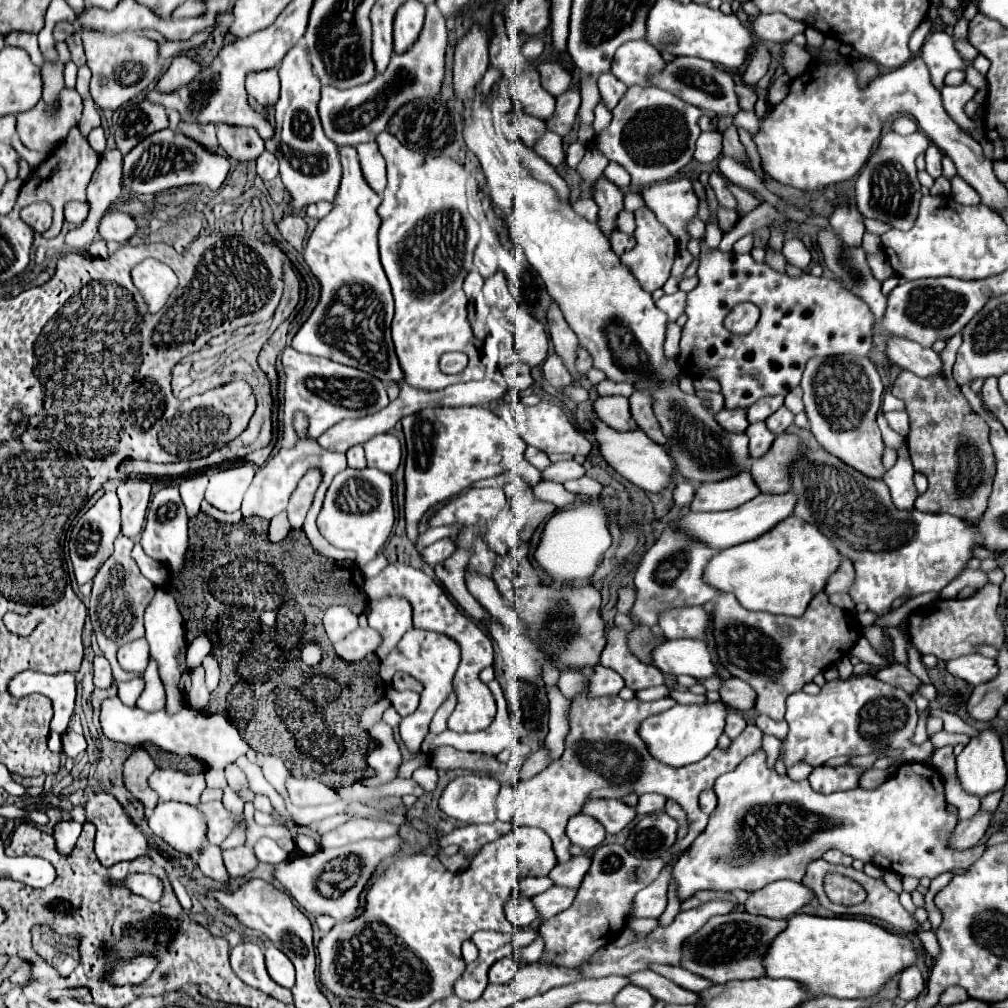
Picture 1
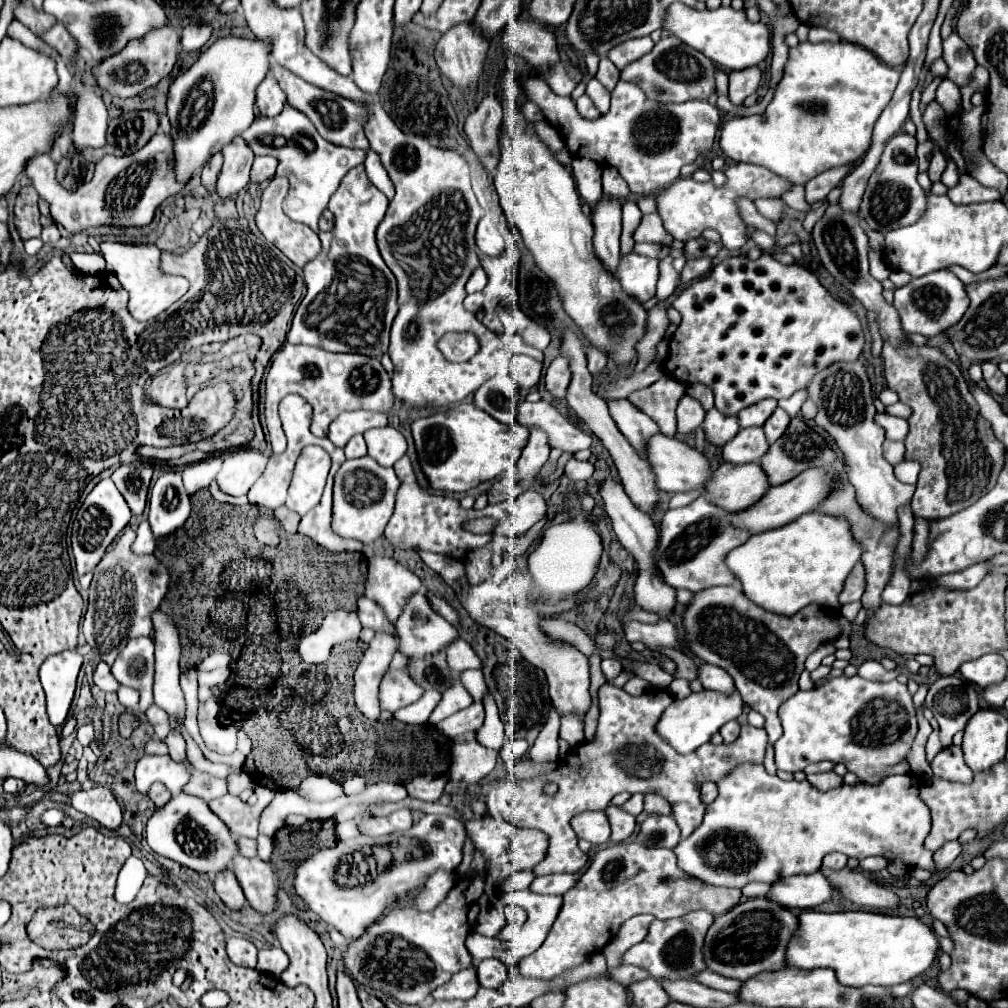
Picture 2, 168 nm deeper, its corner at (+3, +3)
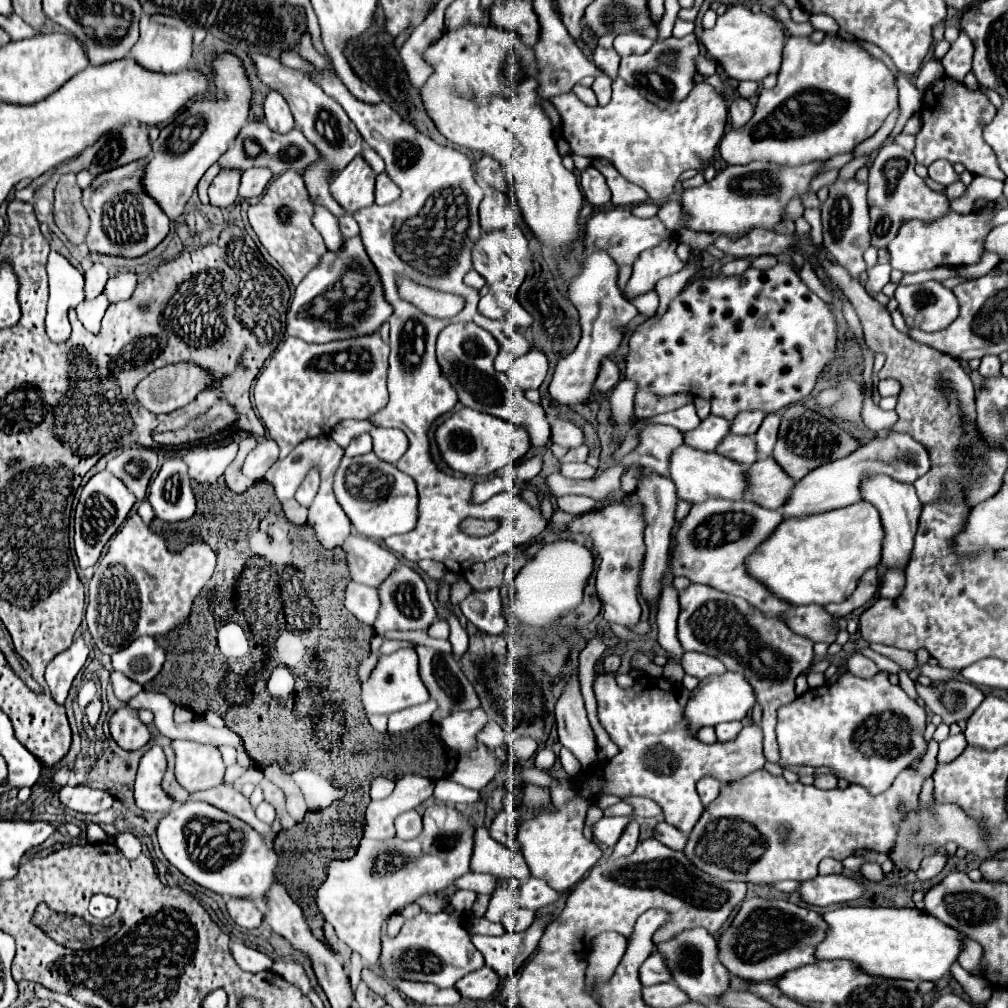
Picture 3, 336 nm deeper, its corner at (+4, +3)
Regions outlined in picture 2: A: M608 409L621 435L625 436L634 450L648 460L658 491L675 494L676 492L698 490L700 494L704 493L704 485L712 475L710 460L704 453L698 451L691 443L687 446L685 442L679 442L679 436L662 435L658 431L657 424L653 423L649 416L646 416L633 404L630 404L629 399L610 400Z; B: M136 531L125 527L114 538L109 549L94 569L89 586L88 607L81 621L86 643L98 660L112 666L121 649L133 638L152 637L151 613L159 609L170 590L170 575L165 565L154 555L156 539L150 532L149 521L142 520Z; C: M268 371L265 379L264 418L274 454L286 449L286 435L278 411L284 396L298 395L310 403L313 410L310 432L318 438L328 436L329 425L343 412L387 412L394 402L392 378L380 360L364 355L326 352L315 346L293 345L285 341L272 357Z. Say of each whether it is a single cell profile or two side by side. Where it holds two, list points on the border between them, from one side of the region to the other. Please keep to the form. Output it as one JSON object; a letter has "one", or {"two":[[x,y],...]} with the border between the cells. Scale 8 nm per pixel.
{"A":{"two":[[658,432],[645,442],[643,455]]},"B":{"two":[[136,531],[130,549],[138,554],[153,555]]},"C":"one"}

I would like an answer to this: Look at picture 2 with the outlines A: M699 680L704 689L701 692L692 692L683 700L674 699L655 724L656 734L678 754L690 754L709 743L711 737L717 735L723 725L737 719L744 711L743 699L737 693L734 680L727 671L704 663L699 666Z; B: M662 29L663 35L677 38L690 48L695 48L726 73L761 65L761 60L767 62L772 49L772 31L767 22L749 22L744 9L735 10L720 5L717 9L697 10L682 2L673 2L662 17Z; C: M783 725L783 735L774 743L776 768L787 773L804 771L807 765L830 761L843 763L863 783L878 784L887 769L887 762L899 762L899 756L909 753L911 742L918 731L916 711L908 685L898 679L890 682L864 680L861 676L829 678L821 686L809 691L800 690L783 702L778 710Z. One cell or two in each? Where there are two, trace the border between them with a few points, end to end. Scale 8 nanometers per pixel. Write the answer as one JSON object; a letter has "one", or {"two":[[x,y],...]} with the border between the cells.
{"A":{"two":[[704,689],[720,691],[727,695],[736,691]]},"B":"one","C":"one"}

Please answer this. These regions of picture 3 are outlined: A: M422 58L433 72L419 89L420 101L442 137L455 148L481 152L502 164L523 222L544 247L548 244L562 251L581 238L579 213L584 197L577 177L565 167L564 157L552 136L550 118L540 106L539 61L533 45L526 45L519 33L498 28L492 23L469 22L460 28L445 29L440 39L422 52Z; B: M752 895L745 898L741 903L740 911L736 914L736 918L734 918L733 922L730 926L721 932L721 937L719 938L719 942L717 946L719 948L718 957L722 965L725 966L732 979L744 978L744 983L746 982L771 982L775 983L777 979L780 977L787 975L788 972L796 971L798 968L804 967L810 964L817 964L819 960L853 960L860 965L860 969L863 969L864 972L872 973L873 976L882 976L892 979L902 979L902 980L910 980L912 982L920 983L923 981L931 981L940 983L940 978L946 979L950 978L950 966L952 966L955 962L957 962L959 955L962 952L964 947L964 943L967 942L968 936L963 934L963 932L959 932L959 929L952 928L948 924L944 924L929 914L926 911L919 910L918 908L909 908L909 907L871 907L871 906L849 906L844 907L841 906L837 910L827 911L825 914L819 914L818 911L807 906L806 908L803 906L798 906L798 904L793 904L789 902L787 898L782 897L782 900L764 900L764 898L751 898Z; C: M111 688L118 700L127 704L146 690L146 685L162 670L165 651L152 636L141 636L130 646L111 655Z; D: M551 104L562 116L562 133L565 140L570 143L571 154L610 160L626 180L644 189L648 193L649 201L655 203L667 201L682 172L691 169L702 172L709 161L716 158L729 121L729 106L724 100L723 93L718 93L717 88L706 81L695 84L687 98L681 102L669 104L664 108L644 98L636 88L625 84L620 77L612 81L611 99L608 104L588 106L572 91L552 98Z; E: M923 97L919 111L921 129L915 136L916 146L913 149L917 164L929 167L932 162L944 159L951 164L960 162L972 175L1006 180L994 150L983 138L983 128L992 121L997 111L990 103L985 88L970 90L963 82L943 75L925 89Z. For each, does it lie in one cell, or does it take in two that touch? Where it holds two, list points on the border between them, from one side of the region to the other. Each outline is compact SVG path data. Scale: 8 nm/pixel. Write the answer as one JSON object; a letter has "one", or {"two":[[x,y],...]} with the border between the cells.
{"A":"one","B":{"two":[[823,914],[823,919],[829,927],[826,937],[815,948],[814,954],[819,959]]},"C":{"two":[[112,670],[121,671],[145,686]]},"D":"one","E":"one"}

